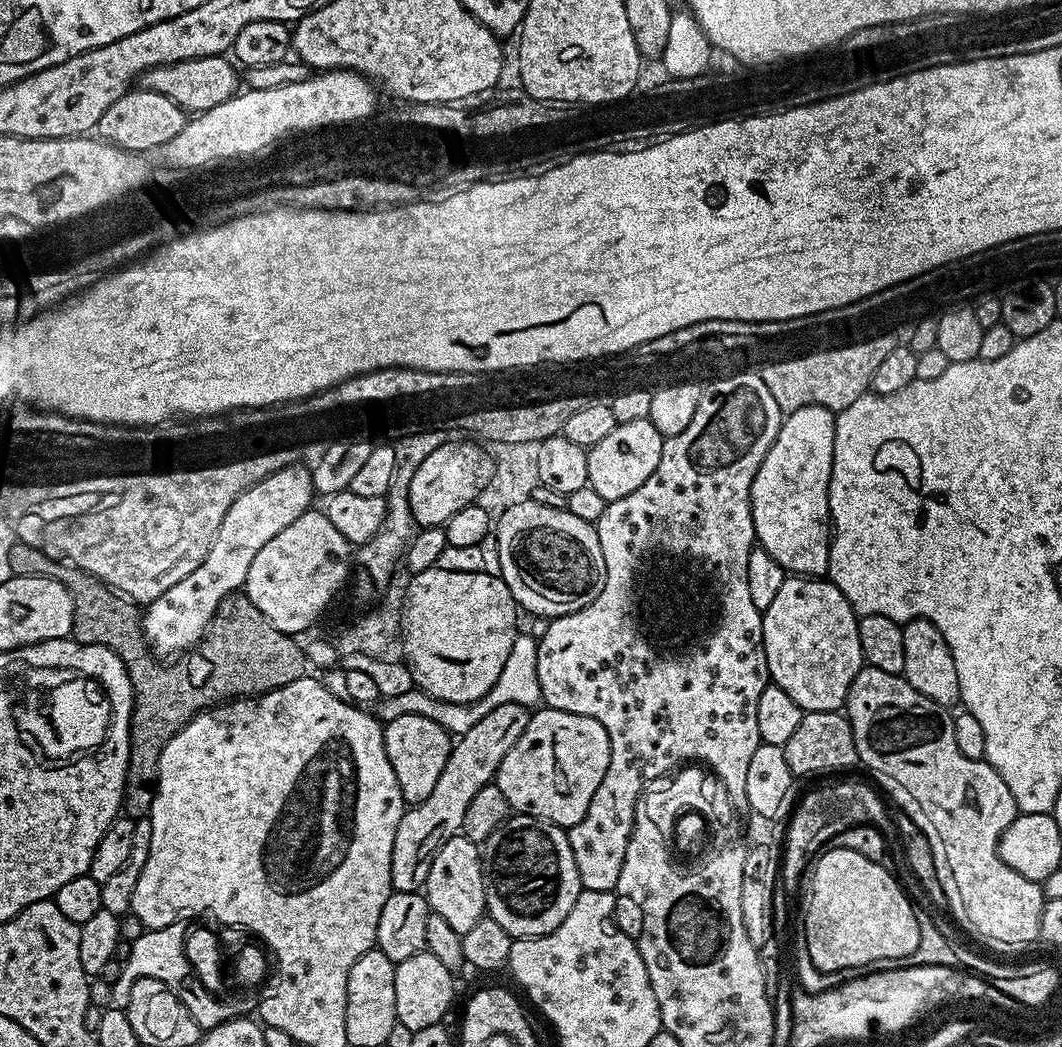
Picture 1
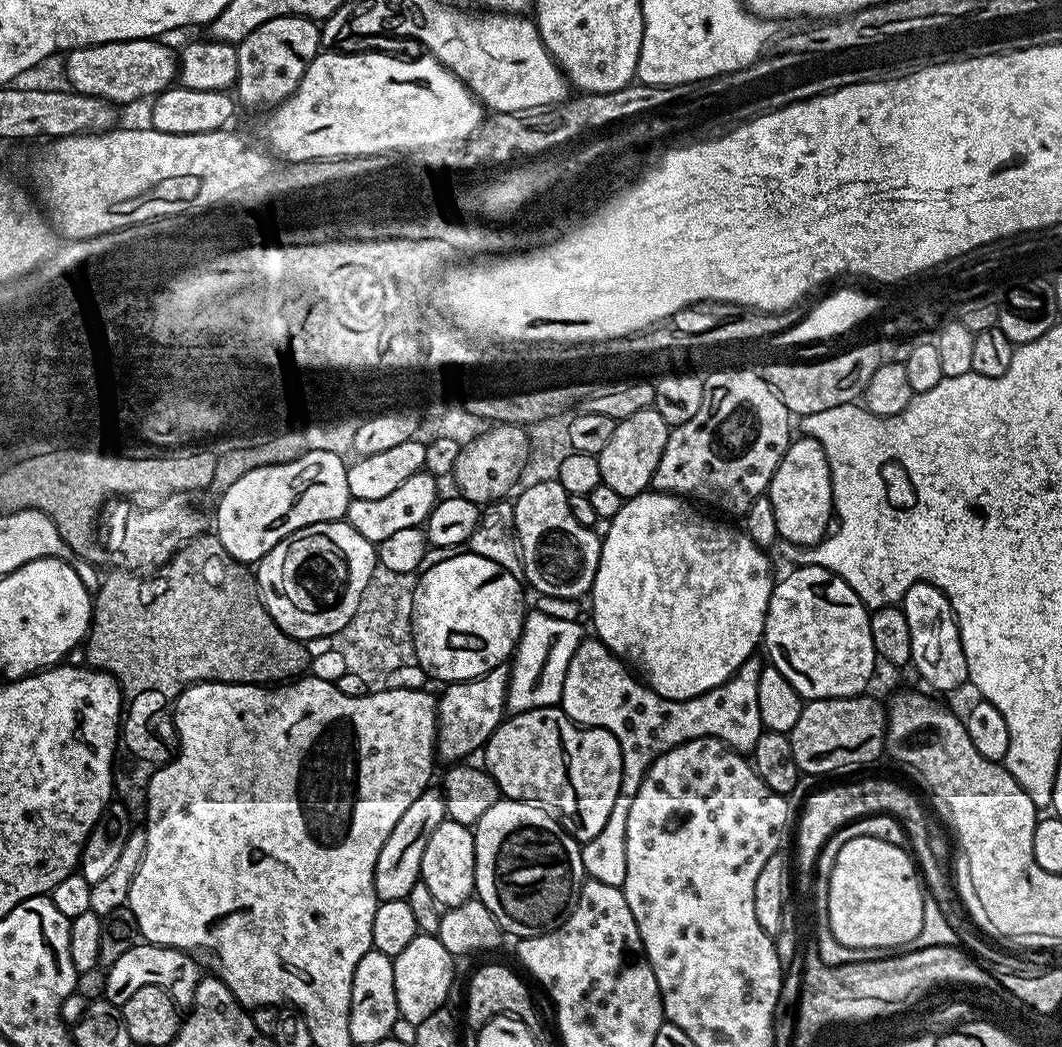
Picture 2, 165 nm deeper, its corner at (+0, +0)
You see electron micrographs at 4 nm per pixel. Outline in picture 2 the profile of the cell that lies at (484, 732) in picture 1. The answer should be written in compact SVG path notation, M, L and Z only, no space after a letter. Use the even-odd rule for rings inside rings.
M429 790L414 798L414 802L406 809L406 814L398 818L398 826L390 830L390 838L386 838L386 846L382 846L382 854L378 854L378 862L374 866L374 890L377 901L408 899L410 890L414 890L414 886L421 883L420 867L426 842L430 842L430 834L438 830L438 826L447 815L443 791Z

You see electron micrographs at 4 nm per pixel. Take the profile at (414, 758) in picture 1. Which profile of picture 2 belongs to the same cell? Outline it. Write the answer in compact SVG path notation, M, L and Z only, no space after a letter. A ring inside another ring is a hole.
M501 666L499 668L495 668L494 670L490 670L487 672L486 675L481 676L478 680L457 680L455 682L449 683L447 685L448 688L445 690L444 693L439 693L438 696L438 703L436 706L436 754L437 757L442 761L445 760L445 765L451 766L457 761L459 761L461 758L472 758L468 756L472 756L481 751L483 749L484 745L488 743L488 739L491 738L491 736L494 734L494 730L497 728L498 725L501 724L503 720L506 719L506 706L507 706L507 690L508 690L508 684L509 684L509 669L507 667Z

